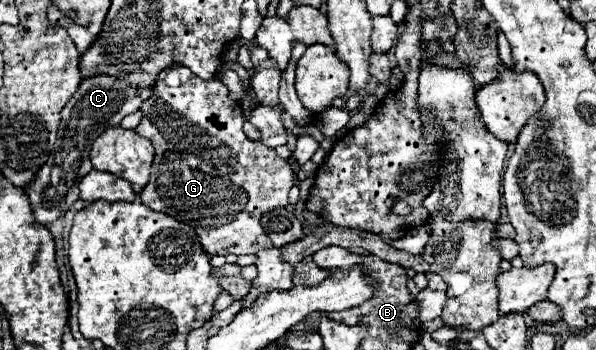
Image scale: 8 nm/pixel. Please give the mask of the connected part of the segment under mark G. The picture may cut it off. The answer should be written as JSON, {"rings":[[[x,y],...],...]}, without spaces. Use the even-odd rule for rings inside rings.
{"rings":[[[180,62],[170,64],[164,72],[174,73],[166,73],[165,79],[158,79],[154,84],[154,94],[140,106],[142,120],[134,128],[136,134],[148,138],[156,148],[150,184],[146,184],[140,194],[142,204],[154,212],[190,224],[198,234],[204,252],[210,256],[256,254],[262,248],[272,248],[260,218],[268,210],[284,208],[288,204],[288,192],[294,186],[288,162],[278,160],[278,154],[272,148],[246,138],[242,132],[244,116],[240,104],[230,98],[226,86],[218,78],[202,80]]]}

